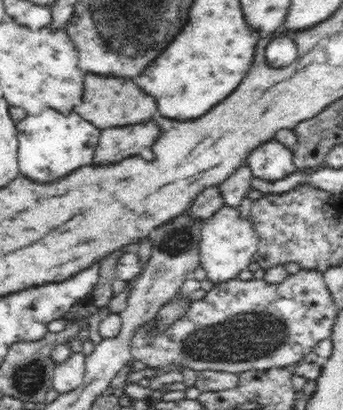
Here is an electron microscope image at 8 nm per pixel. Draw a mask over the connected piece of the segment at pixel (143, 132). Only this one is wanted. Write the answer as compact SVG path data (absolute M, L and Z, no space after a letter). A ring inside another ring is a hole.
M156 116L146 122L101 130L93 163L119 162L140 155L145 148L151 148L159 138L159 126L155 118Z

